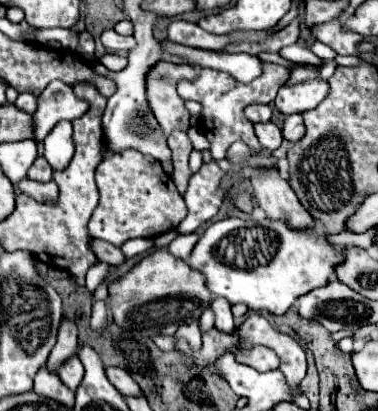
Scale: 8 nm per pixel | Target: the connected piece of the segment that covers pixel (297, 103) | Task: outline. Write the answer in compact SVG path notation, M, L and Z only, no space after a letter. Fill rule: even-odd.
M321 77L307 79L289 87L281 87L279 95L275 99L275 107L283 115L293 115L293 113L305 113L309 109L315 109L329 91L329 83Z

